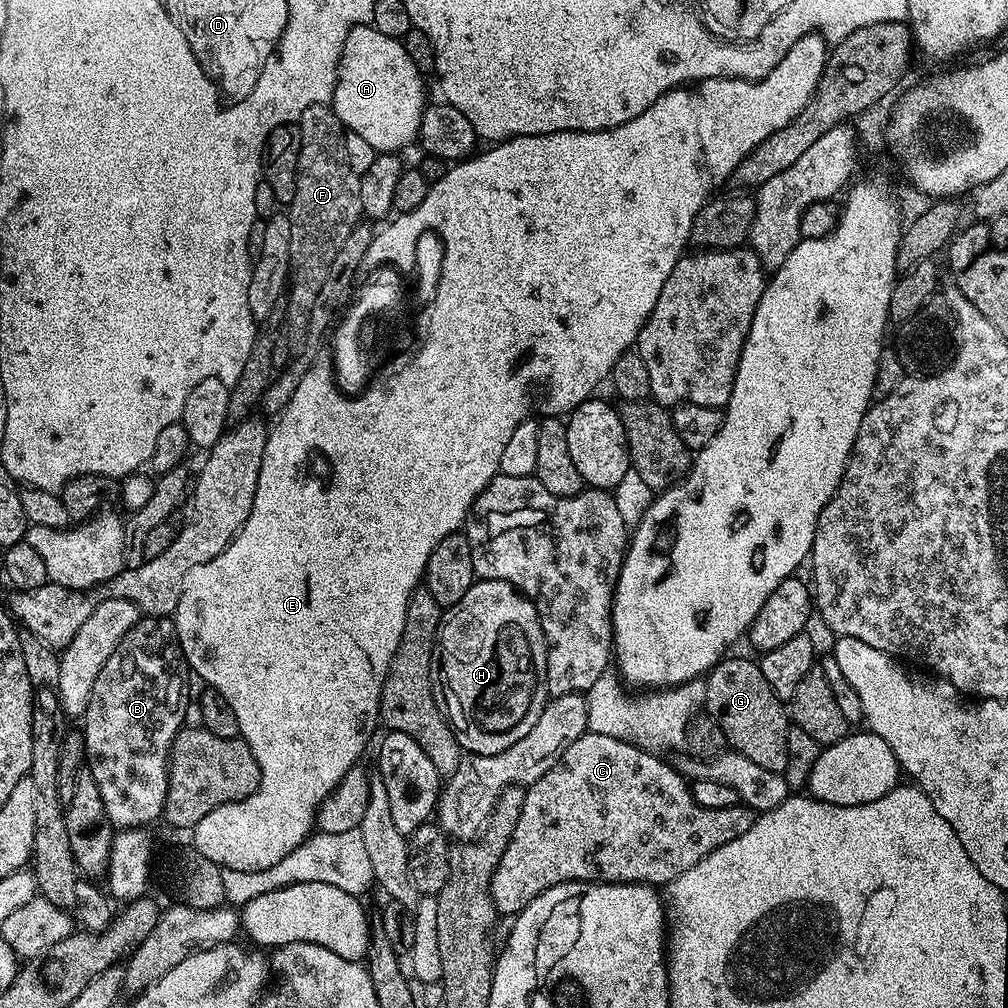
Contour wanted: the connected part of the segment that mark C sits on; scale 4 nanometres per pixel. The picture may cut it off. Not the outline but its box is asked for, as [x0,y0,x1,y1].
[490,731,757,917]

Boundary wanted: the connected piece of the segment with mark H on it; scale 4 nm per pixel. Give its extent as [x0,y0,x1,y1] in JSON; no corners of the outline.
[436,580,550,756]

